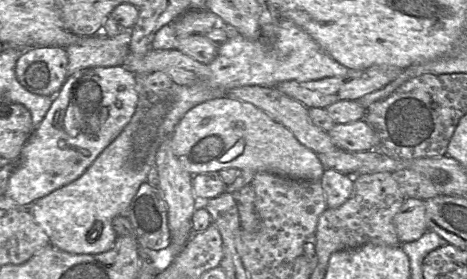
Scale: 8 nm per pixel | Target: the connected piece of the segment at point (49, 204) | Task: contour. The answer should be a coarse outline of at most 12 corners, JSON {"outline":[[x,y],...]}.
{"outline":[[305,30],[231,33],[208,76],[141,91],[80,178],[32,203],[53,247],[113,248],[160,145],[190,109],[238,87],[349,70]]}

